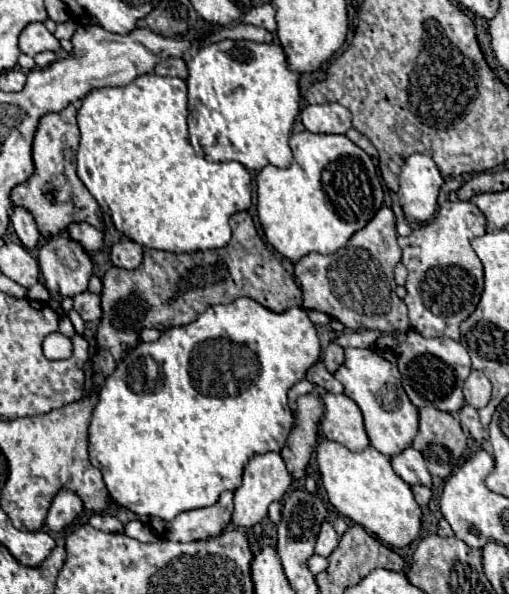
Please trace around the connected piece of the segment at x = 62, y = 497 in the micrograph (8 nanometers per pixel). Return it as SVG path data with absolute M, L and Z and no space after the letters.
M61 489L51 503L51 509L47 515L47 527L57 533L65 525L69 525L81 511L83 511L83 503L77 497L77 493L73 493L71 489Z

